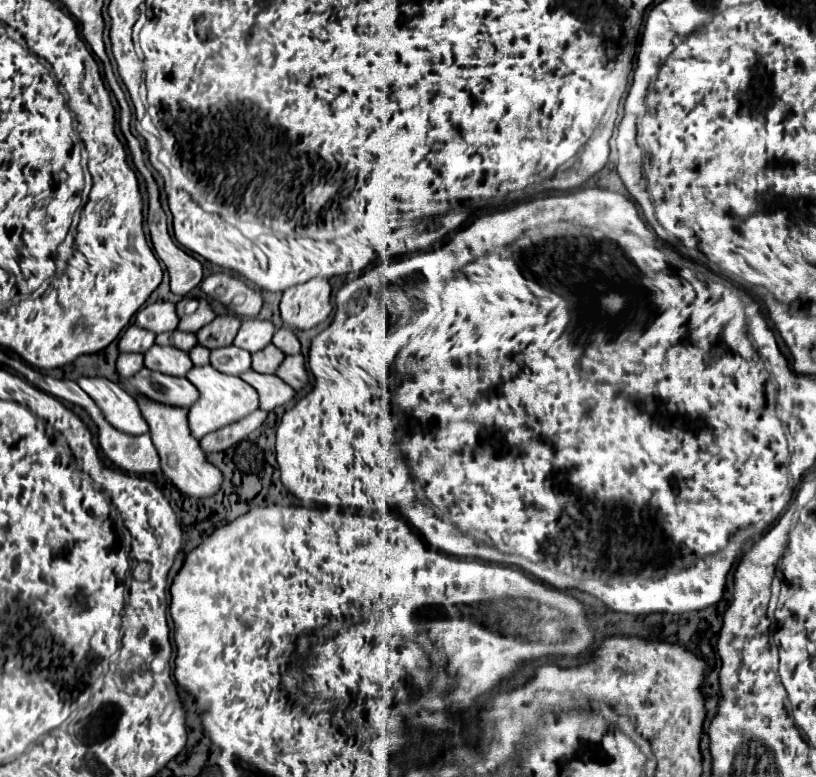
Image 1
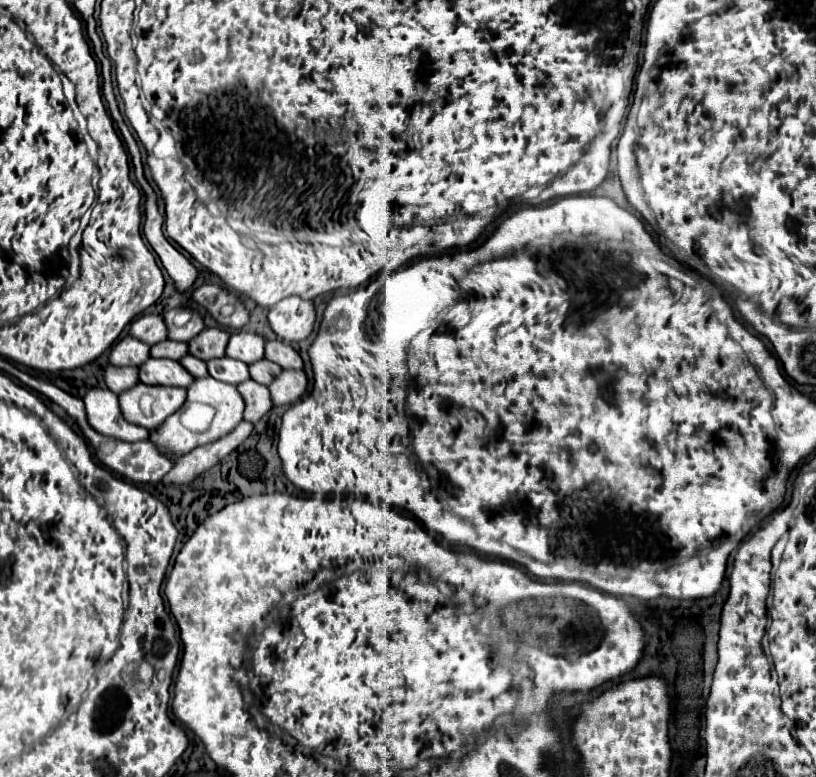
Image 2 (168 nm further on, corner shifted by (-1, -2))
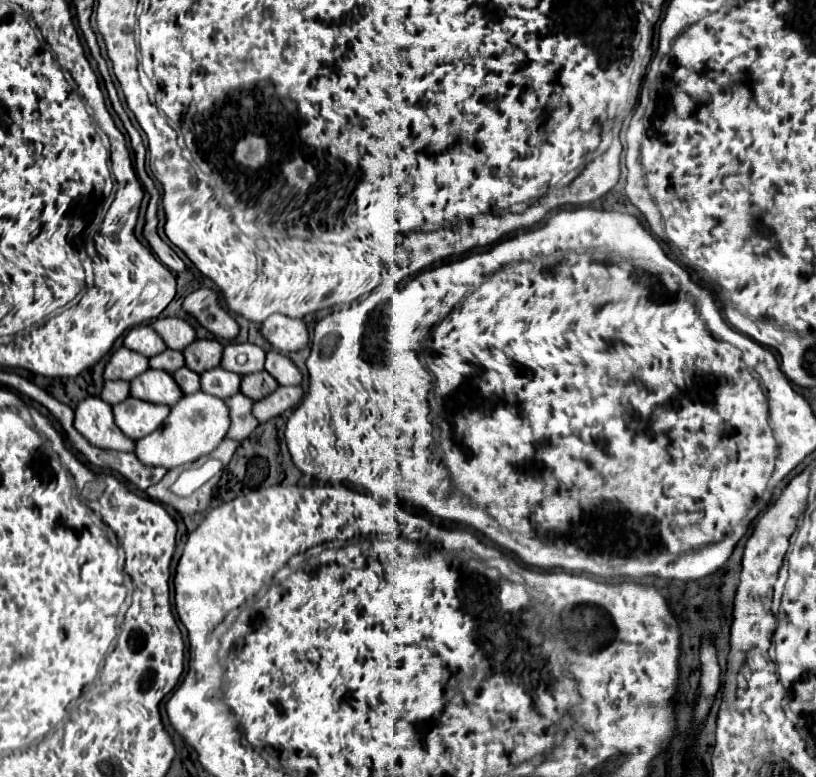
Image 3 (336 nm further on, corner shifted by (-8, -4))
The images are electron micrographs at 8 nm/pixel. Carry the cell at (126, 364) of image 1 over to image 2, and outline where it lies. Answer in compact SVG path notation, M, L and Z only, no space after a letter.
M107 366L107 370L105 370L105 384L115 394L121 394L123 390L133 388L137 382L139 382L137 368L133 368L133 366L125 366L125 368Z

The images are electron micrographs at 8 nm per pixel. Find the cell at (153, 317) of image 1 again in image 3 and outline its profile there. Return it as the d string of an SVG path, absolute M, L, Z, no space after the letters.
M142 324L142 326L132 328L128 332L128 336L124 338L124 346L130 350L136 350L148 358L166 350L164 340L160 338L158 332L154 332L154 328L150 324Z

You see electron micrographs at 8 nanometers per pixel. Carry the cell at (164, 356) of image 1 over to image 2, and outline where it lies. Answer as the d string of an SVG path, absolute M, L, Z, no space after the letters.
M149 358L143 366L139 366L139 382L147 386L177 386L189 388L195 378L187 374L179 362L167 358Z

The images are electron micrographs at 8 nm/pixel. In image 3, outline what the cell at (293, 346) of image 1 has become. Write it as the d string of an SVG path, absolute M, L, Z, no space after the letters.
M270 350L266 354L264 368L278 380L278 384L300 384L302 382L300 368L286 354L282 354L278 350Z

